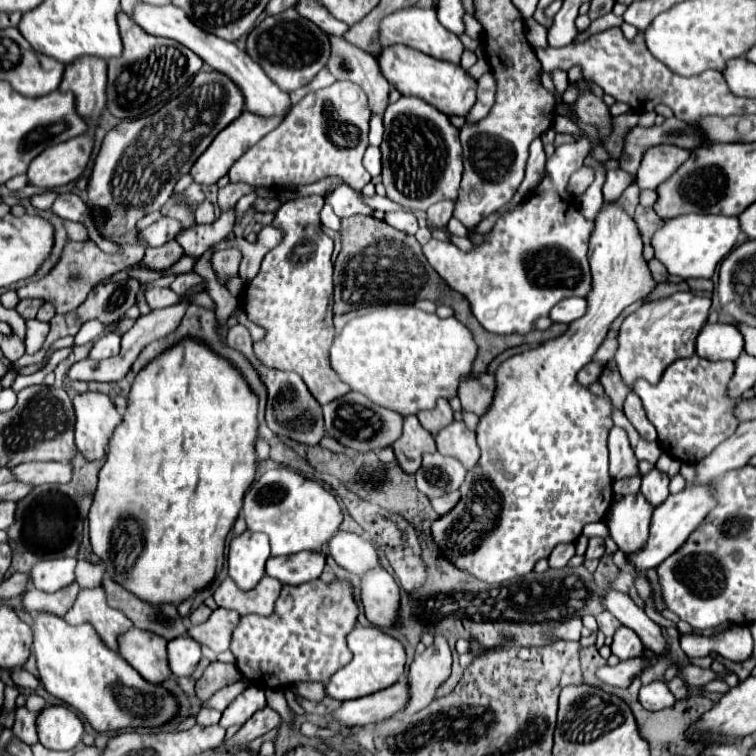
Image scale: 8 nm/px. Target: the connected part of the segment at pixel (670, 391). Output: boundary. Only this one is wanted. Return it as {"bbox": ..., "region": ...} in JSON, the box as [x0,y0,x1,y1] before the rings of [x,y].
{"bbox":[633,354,755,464],"region":[[[695,354],[691,358],[675,360],[655,386],[643,378],[635,382],[633,392],[643,400],[647,418],[657,428],[659,446],[665,454],[685,464],[697,464],[737,430],[739,420],[735,408],[743,400],[755,398],[755,392],[747,390],[747,394],[739,398],[727,398],[727,384],[733,372],[735,362],[711,362]]]}

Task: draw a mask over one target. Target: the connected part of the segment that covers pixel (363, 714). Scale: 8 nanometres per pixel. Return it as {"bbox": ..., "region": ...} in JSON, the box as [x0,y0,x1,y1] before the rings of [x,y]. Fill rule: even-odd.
{"bbox":[333,678,407,728],"region":[[[407,678],[375,694],[343,702],[341,708],[335,710],[333,722],[343,728],[379,724],[393,718],[403,706],[407,706]]]}

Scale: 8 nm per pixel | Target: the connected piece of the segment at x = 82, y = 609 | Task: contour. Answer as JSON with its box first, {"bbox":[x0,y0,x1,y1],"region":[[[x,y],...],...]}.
{"bbox":[63,588,133,650],"region":[[[101,588],[81,590],[75,604],[63,618],[71,622],[71,626],[79,626],[85,622],[91,624],[105,646],[109,646],[111,650],[117,650],[117,636],[133,626],[125,614],[107,604],[105,592]]]}

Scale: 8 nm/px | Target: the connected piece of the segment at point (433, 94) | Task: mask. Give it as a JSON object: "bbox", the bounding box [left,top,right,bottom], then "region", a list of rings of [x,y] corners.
{"bbox":[377,44,477,116],"region":[[[403,44],[383,48],[381,54],[377,56],[377,62],[379,62],[381,74],[387,78],[387,82],[391,82],[403,96],[417,96],[447,116],[451,116],[451,114],[465,116],[469,112],[469,108],[475,104],[477,82],[473,78],[469,78],[461,66],[453,66],[449,62],[435,60],[435,58],[431,58],[423,52],[417,52],[413,48],[407,48]]]}

